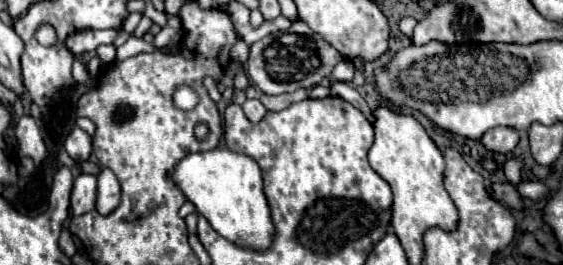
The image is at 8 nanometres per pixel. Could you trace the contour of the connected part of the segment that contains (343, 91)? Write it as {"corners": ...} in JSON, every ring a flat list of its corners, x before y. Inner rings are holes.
{"corners":[[335,81,333,85,331,85,331,95,333,97,341,97,341,99,345,99,345,101,349,101,353,107,357,107,363,115,367,115,369,117,369,121,373,121,373,117,371,117,371,109,369,109,369,105,365,103,365,99,353,89,353,87,349,87,347,83,341,83,341,81]]}

